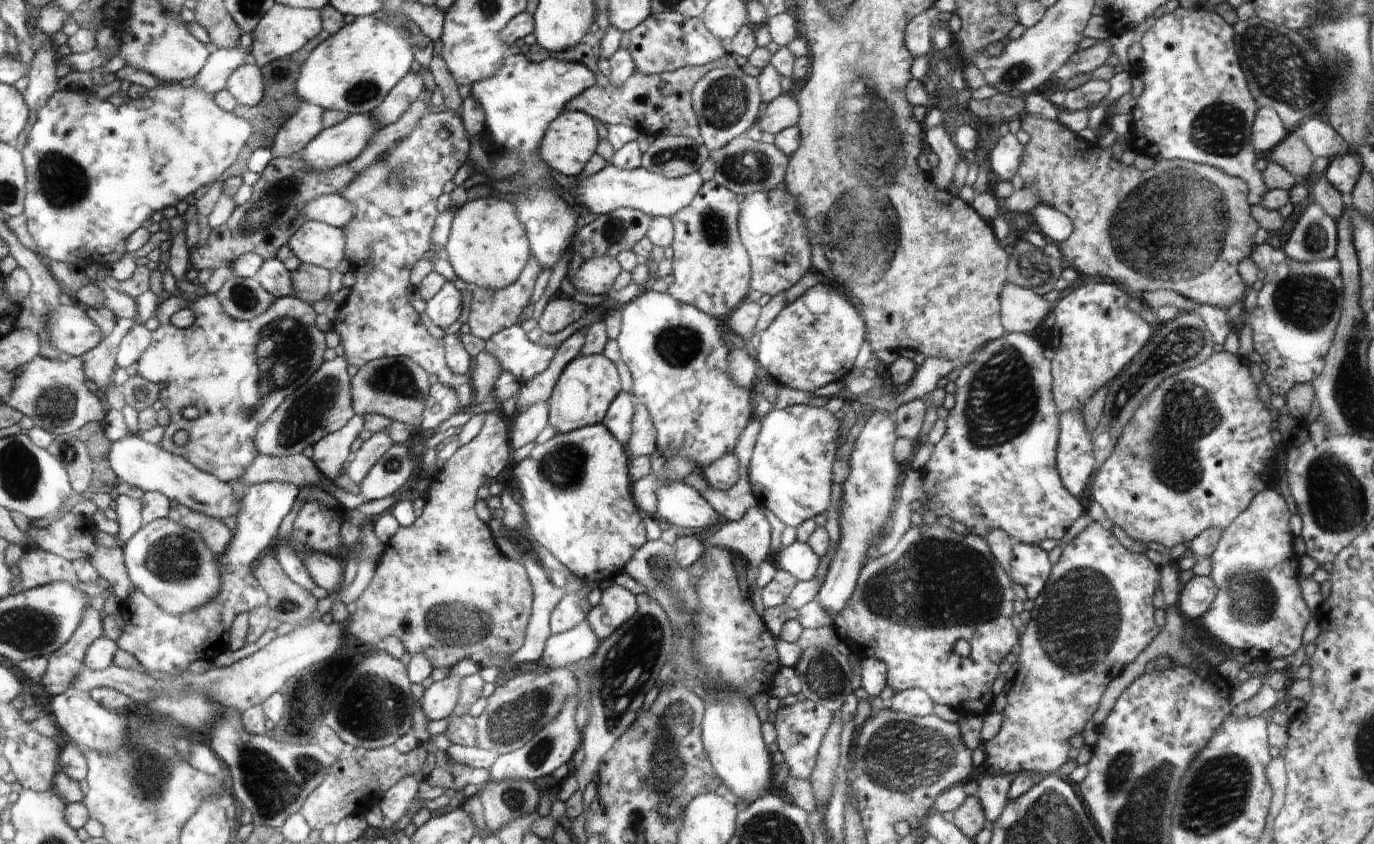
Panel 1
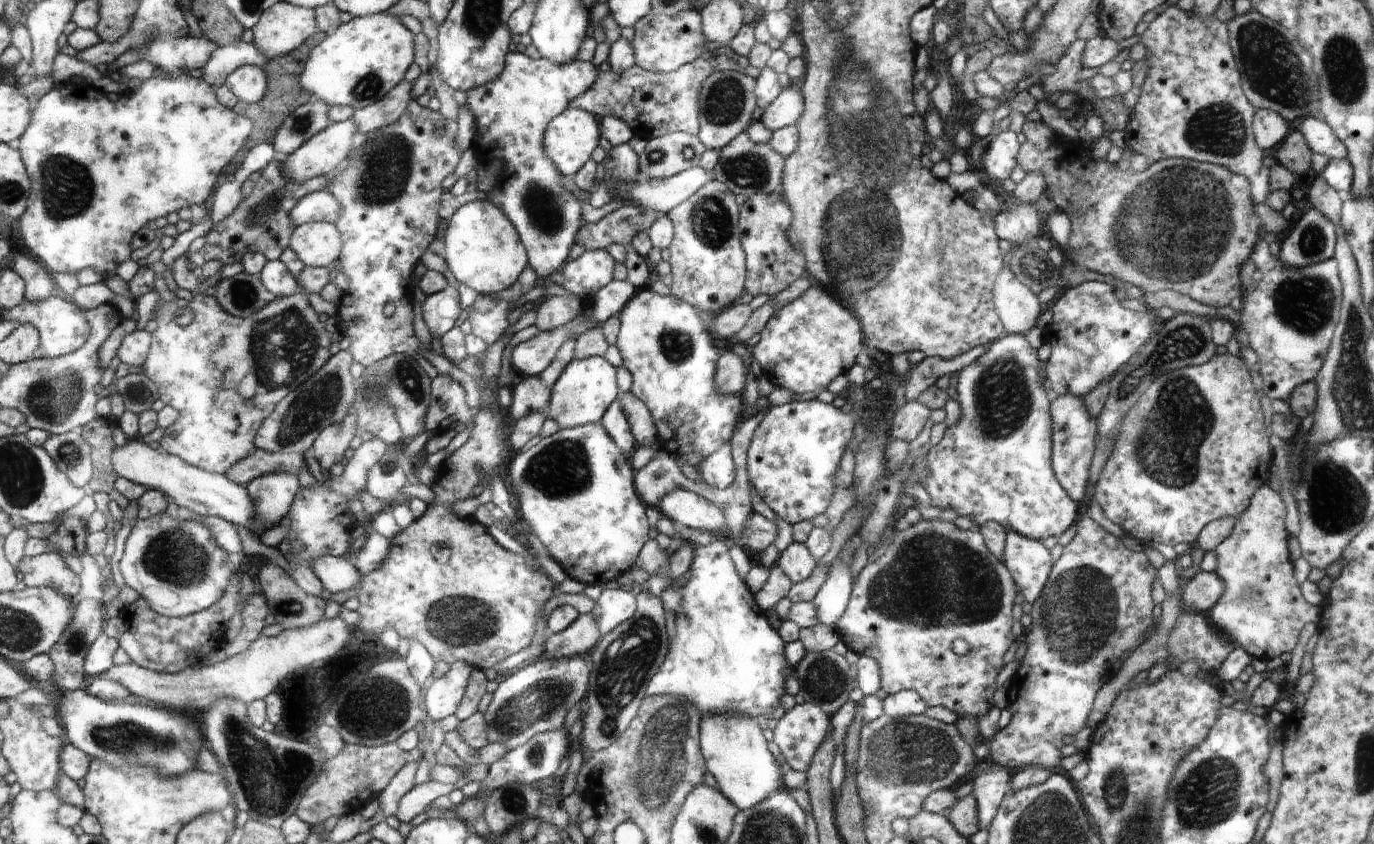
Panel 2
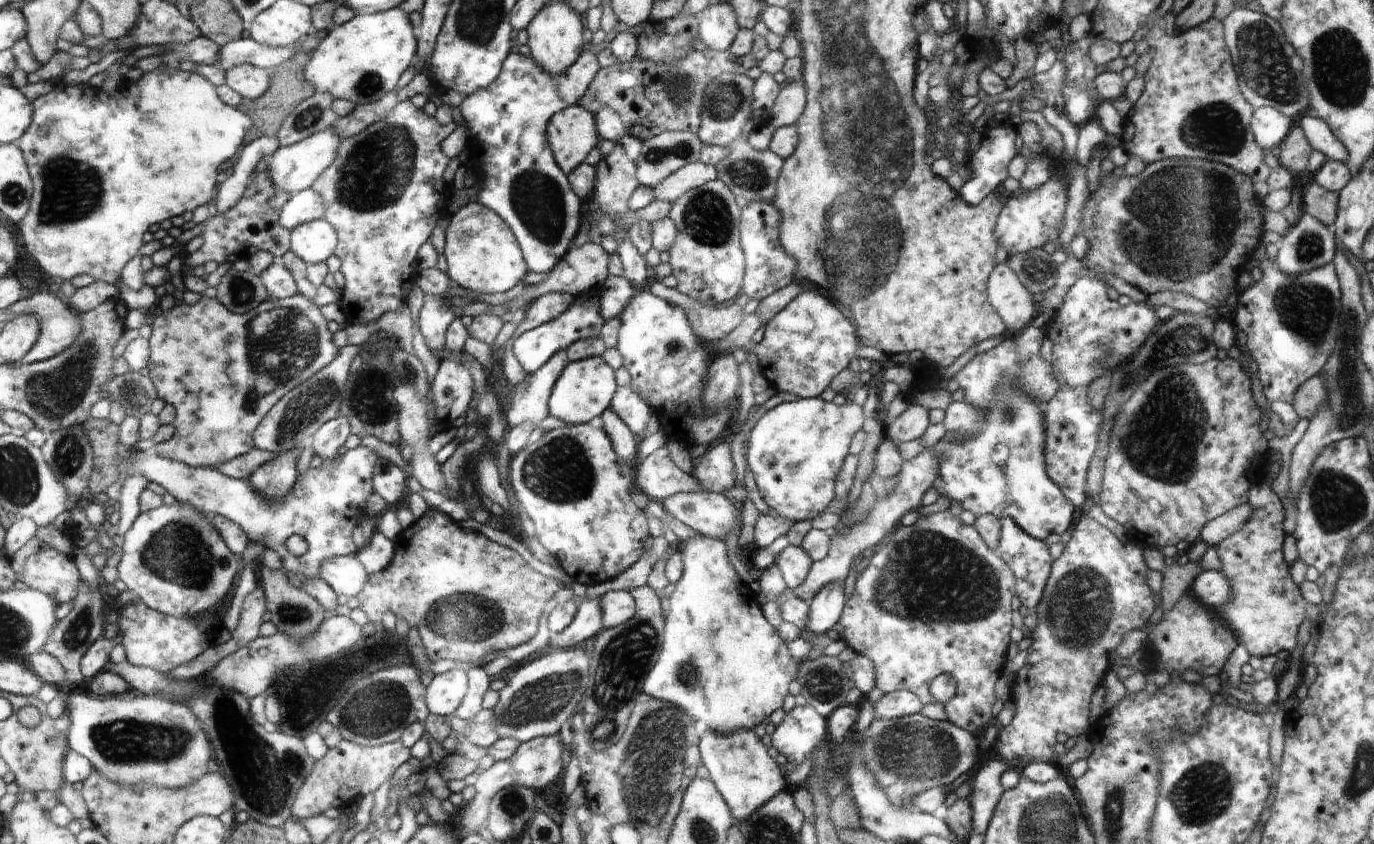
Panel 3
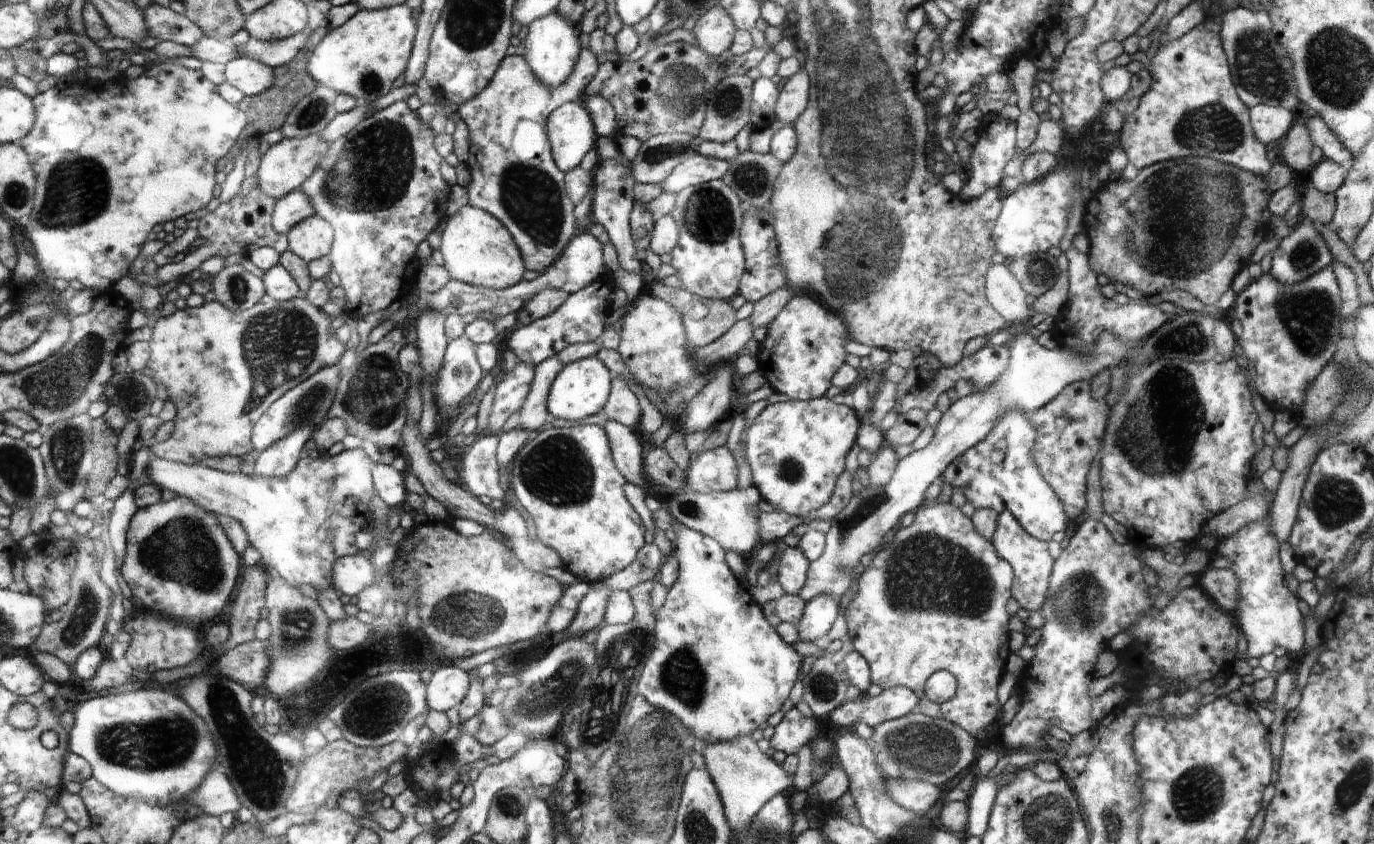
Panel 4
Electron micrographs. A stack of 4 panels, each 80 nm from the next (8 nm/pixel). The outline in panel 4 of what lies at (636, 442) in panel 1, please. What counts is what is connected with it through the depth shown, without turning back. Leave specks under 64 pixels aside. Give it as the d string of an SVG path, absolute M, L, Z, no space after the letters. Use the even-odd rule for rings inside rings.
M616 377L612 382L612 392L609 400L602 410L604 417L617 420L619 423L632 428L634 424L640 422L642 407L634 391L622 378Z

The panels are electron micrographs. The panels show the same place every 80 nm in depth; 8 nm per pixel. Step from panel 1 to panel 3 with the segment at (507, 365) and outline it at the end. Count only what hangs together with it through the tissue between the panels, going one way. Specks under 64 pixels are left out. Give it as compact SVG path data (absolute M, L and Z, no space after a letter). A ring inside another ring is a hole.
M595 287L584 294L579 294L564 314L546 324L520 333L512 342L514 356L528 375L536 373L542 365L550 362L561 350L567 349L583 338L598 337L605 326L605 318L600 314L602 287Z

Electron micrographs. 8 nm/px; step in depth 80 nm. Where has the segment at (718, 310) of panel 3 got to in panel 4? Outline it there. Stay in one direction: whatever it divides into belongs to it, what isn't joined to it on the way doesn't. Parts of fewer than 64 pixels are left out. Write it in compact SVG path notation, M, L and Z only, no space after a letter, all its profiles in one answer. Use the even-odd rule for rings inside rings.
M653 283L652 294L671 303L680 313L689 338L690 350L699 349L714 342L720 335L728 332L728 329L737 321L736 310L730 305L730 301L714 300L691 295L688 291L667 287L661 283Z

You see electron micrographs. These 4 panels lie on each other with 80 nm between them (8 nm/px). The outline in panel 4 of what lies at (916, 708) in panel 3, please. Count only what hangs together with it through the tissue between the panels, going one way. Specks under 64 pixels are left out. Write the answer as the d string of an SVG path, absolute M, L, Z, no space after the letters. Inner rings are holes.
M892 687L884 689L875 697L863 694L859 698L840 705L830 714L832 727L849 730L864 720L868 726L897 719L912 713L919 698L906 687Z

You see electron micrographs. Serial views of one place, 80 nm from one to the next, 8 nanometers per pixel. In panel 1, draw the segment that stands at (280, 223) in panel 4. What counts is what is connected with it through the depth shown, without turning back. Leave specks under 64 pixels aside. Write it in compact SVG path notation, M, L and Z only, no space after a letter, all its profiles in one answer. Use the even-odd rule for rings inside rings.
M324 195L307 203L300 214L305 220L322 221L344 229L357 214L357 206L342 195Z

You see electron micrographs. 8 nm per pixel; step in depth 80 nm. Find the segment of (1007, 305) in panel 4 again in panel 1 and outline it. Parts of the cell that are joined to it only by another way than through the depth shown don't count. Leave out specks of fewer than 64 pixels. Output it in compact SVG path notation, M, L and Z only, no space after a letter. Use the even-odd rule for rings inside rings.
M1005 285L1001 298L1001 318L1006 332L1030 334L1043 327L1043 322L1054 303L1036 294L1032 289Z

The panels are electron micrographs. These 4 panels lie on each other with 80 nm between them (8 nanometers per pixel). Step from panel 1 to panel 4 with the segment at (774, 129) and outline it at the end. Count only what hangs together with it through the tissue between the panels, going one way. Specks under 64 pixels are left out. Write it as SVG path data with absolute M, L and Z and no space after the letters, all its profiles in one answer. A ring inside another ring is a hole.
M801 68L780 85L779 97L774 107L777 120L784 125L793 125L805 112L811 99L812 82L809 74Z

